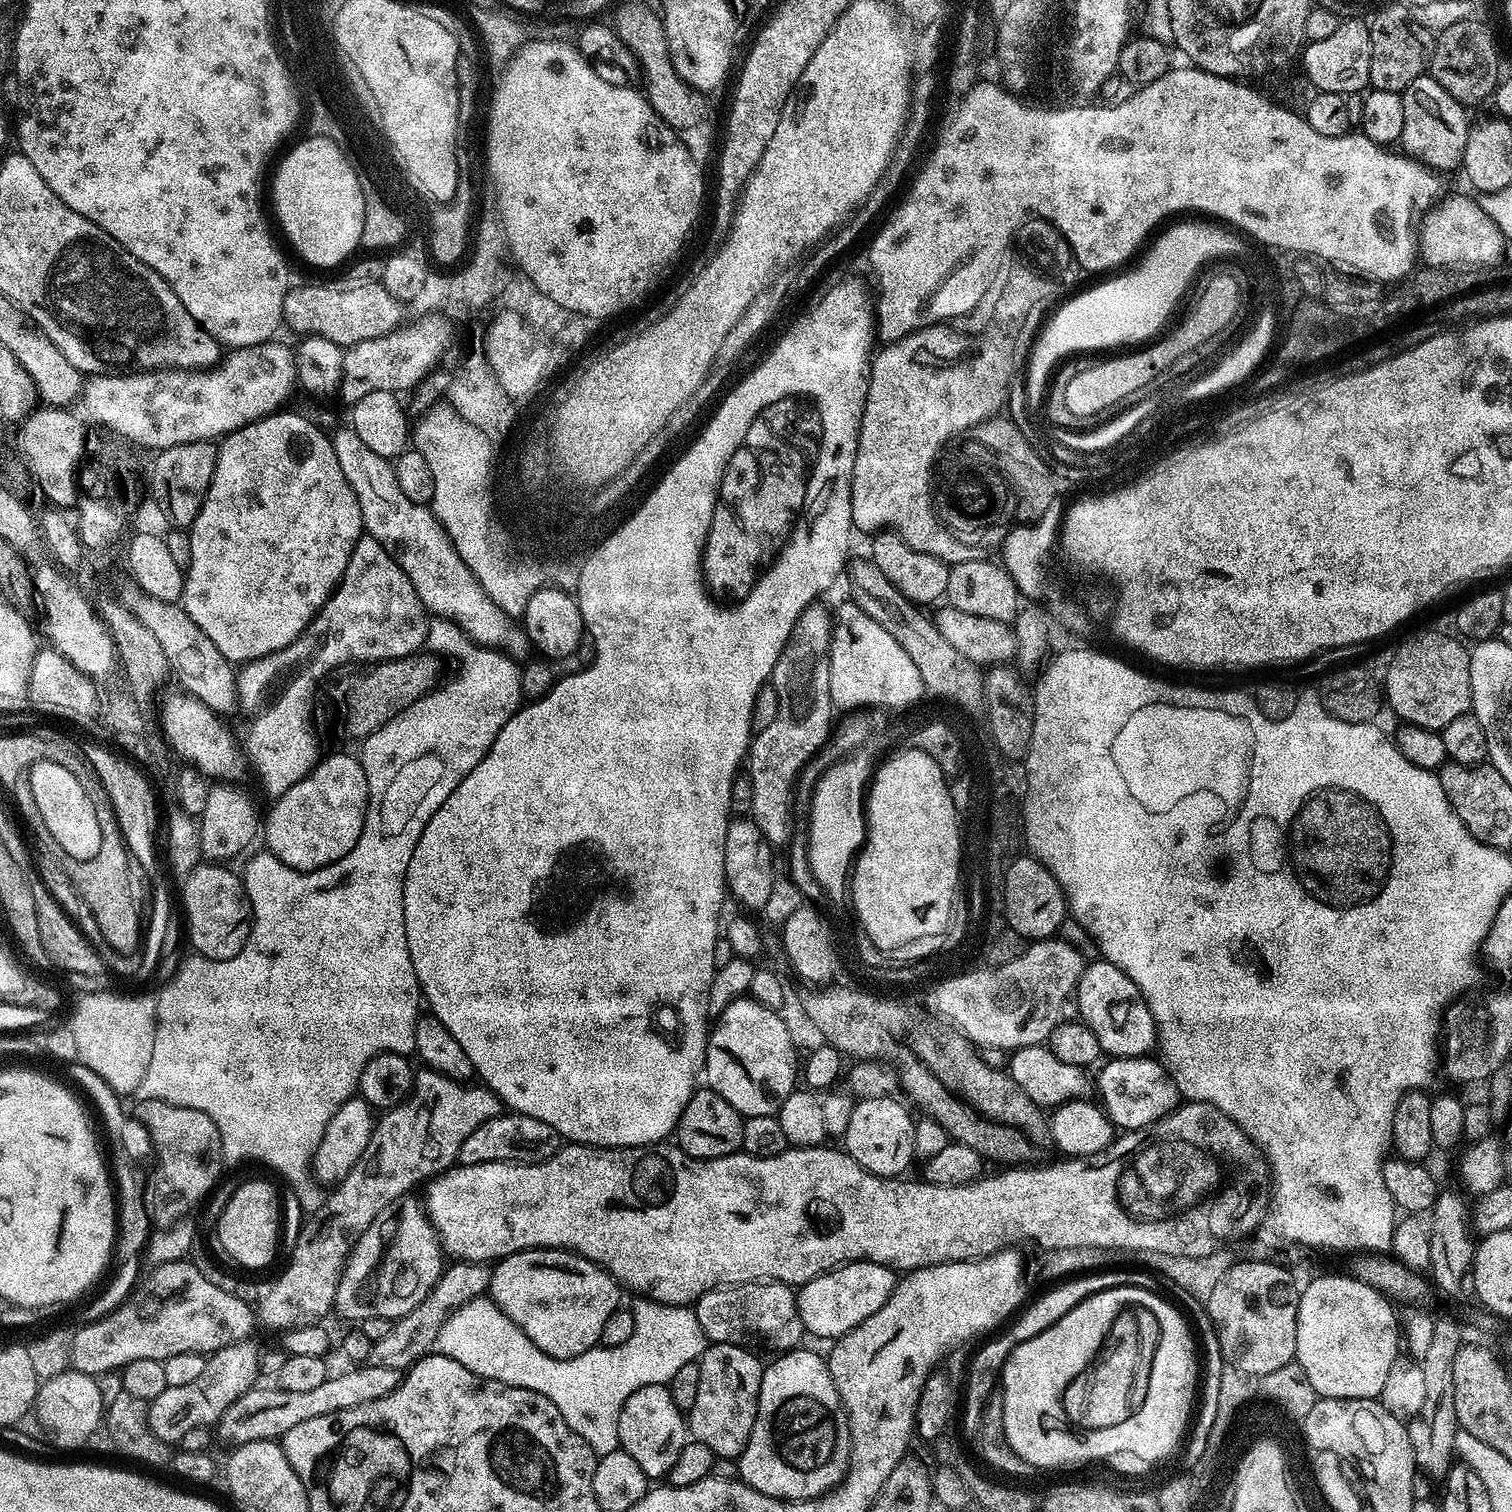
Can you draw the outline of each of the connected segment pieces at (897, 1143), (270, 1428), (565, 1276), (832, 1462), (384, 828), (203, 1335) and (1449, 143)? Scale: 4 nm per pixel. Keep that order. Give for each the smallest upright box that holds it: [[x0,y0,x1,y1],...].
[[842,1096,916,1177],[218,1363,402,1446],[487,1248,622,1360],[738,1346,852,1500],[138,618,522,1214],[70,1260,256,1377],[1399,74,1470,173]]

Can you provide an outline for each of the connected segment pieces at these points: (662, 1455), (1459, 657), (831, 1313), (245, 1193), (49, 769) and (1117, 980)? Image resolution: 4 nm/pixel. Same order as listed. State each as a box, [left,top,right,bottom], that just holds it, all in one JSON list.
[[618,1384,690,1477],[1382,632,1471,730],[796,1260,898,1338],[216,1180,280,1268],[29,760,102,862],[1074,958,1157,1058]]

